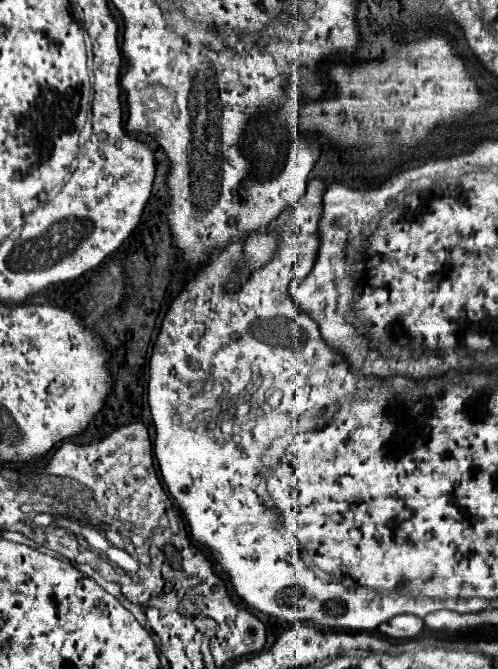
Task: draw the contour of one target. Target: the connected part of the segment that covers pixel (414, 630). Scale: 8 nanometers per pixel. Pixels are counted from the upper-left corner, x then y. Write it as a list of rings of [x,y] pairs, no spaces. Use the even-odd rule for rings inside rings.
[[[396,615],[378,627],[380,633],[392,639],[412,639],[424,629],[424,621],[414,615]]]

